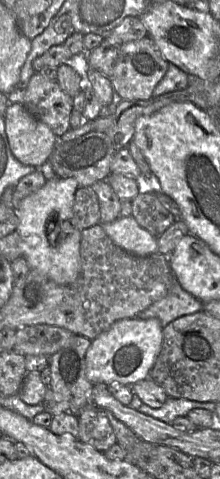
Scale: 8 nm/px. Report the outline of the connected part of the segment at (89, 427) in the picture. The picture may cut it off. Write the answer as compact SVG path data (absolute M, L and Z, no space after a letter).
M89 405L79 413L73 413L77 415L79 422L79 440L85 444L93 446L96 450L104 453L111 446L117 443L115 432L106 417L105 410L98 409L93 405Z

